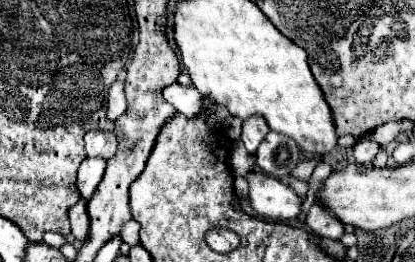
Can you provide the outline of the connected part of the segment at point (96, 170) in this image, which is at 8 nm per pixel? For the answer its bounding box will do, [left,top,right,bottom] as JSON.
[77,157,105,201]

